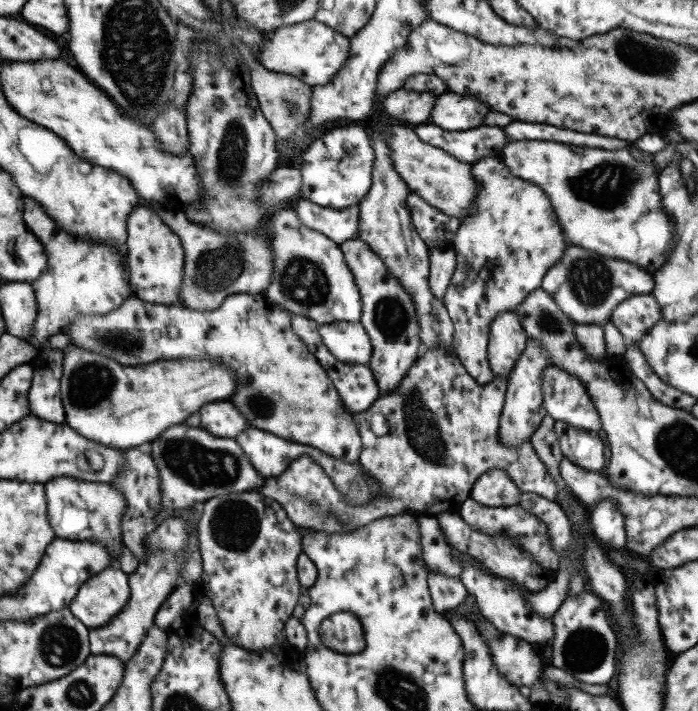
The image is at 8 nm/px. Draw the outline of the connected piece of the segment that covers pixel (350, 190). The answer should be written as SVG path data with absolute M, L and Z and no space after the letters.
M346 124L343 128L327 130L313 140L313 144L309 144L301 158L303 164L299 165L300 199L339 210L347 206L357 206L369 190L374 154L367 128L361 128L357 124Z

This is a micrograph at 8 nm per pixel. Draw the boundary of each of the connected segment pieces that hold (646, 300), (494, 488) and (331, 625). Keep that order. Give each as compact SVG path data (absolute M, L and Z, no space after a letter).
M641 294L622 301L611 312L609 322L621 334L625 346L629 347L637 343L659 320L661 311L653 296Z
M489 468L473 483L469 498L485 506L504 507L517 505L521 493L500 468Z
M339 611L324 618L318 635L323 646L341 654L358 653L364 646L362 626L350 612Z

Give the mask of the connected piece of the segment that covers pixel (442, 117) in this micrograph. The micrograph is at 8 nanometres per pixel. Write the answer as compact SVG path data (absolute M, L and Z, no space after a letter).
M450 92L437 95L427 122L449 132L469 130L483 124L489 106L475 97Z

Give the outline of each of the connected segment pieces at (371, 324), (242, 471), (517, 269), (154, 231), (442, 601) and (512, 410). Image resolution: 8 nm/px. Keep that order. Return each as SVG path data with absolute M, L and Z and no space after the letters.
M353 238L339 244L339 248L358 288L361 302L359 324L365 330L372 346L371 359L367 366L373 374L378 393L387 394L405 377L409 367L422 352L413 300L390 274L383 261L369 250L366 242Z
M184 422L169 426L145 448L156 464L159 477L160 506L162 506L160 514L190 508L195 503L204 503L209 498L228 492L253 491L264 481L264 478L253 470L241 447L233 439L216 438L205 430L186 426Z
M499 157L480 158L472 163L470 173L476 184L476 198L448 245L454 251L456 263L443 294L442 306L453 324L451 342L456 358L468 376L485 386L494 378L486 356L491 321L501 312L513 311L529 292L539 288L547 269L558 261L569 244L555 222L556 216L546 194L537 185L513 176Z
M141 202L127 215L124 253L130 270L128 285L131 296L151 304L183 307L177 299L184 259L179 237L157 213L141 205Z
M431 572L427 575L427 590L431 606L436 613L443 614L457 607L466 599L465 587L457 577L445 577Z
M526 339L521 357L517 359L517 363L511 369L511 373L509 373L506 380L504 403L498 418L499 430L497 430L499 443L503 447L519 447L519 445L525 443L527 439L530 439L531 434L537 429L537 426L546 415L542 403L540 378L543 368L547 368L550 364L549 357L542 350L542 346L537 341Z

